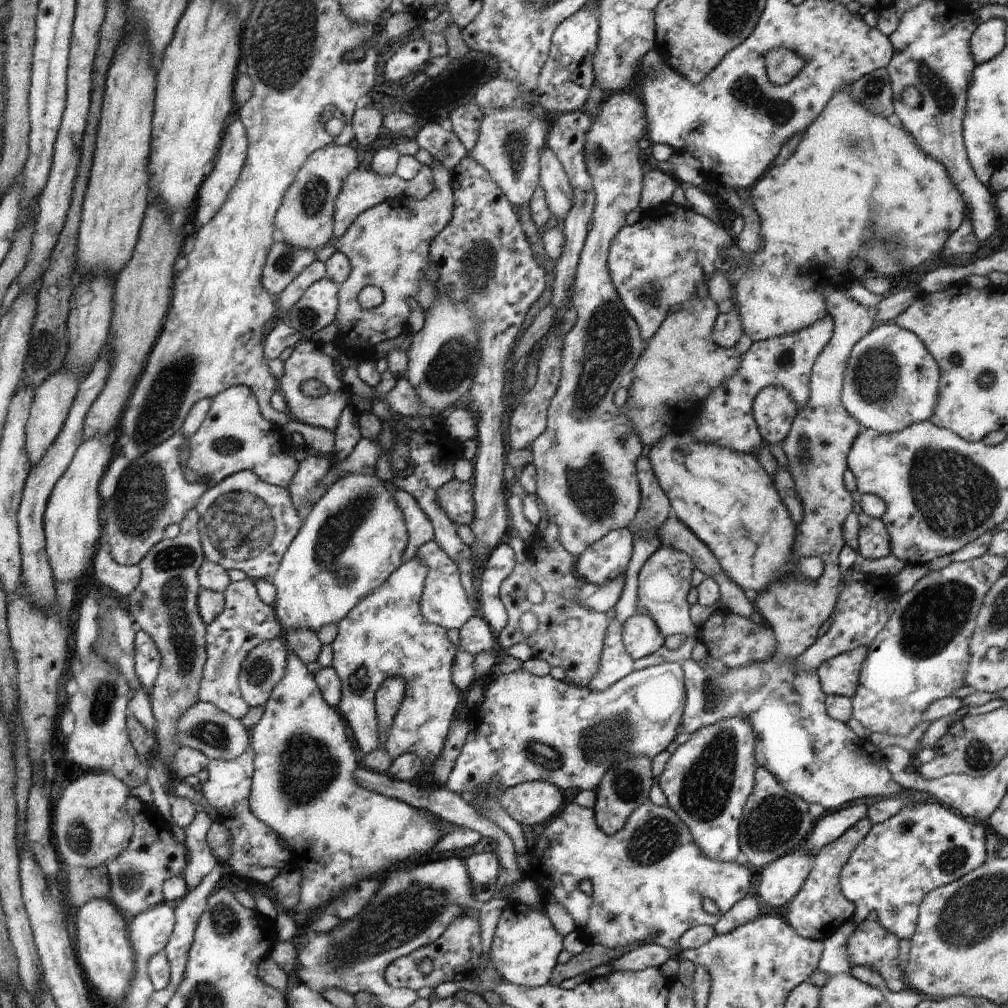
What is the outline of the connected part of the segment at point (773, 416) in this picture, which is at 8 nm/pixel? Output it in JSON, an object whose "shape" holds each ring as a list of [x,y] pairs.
{"shape":[[[781,386],[760,390],[753,402],[753,419],[765,444],[782,447],[797,412],[797,404]]]}

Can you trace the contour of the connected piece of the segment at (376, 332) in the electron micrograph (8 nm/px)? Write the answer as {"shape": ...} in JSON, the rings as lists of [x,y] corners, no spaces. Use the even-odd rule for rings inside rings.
{"shape":[[[436,159],[433,166],[433,191],[426,198],[420,201],[405,196],[389,198],[379,205],[360,213],[340,238],[332,238],[330,242],[338,251],[343,252],[348,257],[351,264],[349,277],[344,282],[337,283],[339,307],[335,320],[338,320],[339,329],[333,342],[340,351],[344,350],[348,355],[358,356],[361,360],[377,361],[379,355],[374,350],[374,346],[378,342],[396,338],[404,330],[409,329],[407,319],[410,314],[410,306],[406,303],[406,298],[415,298],[422,306],[424,313],[429,311],[432,305],[435,305],[436,282],[428,282],[422,276],[422,272],[426,270],[429,263],[431,240],[441,230],[444,230],[444,227],[452,218],[454,199],[451,171],[442,166],[441,162],[438,162]],[[368,284],[378,286],[384,294],[384,301],[379,306],[371,309],[362,308],[360,303],[358,303],[358,293]]]}

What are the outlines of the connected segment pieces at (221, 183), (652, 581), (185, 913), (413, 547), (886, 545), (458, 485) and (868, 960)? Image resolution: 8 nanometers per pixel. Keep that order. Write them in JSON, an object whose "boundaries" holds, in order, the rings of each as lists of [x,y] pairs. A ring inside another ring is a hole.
{"boundaries":[[[[241,120],[232,122],[223,132],[222,144],[212,160],[212,168],[197,192],[198,206],[212,206],[218,212],[230,189],[236,184],[247,157],[249,140]]],[[[659,548],[648,557],[648,560],[644,561],[639,570],[637,594],[639,602],[652,614],[652,620],[664,638],[672,635],[687,637],[699,635],[698,628],[692,622],[689,604],[686,601],[694,569],[694,563],[688,553],[672,548]]],[[[218,861],[216,866],[202,879],[202,882],[195,889],[189,890],[174,908],[176,922],[164,950],[171,970],[169,978],[170,986],[168,986],[168,988],[172,990],[172,994],[178,990],[180,983],[183,981],[188,953],[193,943],[198,919],[203,915],[204,909],[206,908],[207,898],[213,893],[218,883],[223,880],[223,875],[226,870],[227,867],[221,861]]],[[[389,485],[387,489],[400,507],[407,528],[408,544],[402,554],[402,563],[406,564],[415,557],[420,546],[435,540],[433,526],[411,494]]],[[[867,514],[858,515],[858,554],[867,559],[878,560],[891,553],[888,531],[882,519]]],[[[452,479],[442,485],[436,495],[436,501],[457,525],[469,525],[474,514],[473,484]]],[[[872,914],[847,938],[847,955],[852,965],[870,967],[879,972],[887,988],[897,993],[907,986],[904,973],[898,967],[898,942],[900,939],[887,931],[877,921],[876,914]]]]}

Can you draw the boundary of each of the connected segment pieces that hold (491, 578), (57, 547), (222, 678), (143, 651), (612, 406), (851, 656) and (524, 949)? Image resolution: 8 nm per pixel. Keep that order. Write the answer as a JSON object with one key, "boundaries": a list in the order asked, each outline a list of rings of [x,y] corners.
{"boundaries":[[[[500,543],[486,559],[482,576],[478,601],[481,604],[482,618],[499,632],[506,626],[507,610],[501,601],[499,592],[501,584],[514,570],[515,554],[508,543]]],[[[112,430],[110,434],[96,433],[88,440],[84,439],[80,446],[76,449],[72,462],[64,471],[62,478],[56,482],[56,486],[52,489],[48,502],[43,514],[44,522],[43,529],[45,532],[46,554],[53,572],[53,578],[60,580],[60,582],[68,582],[68,580],[76,581],[76,578],[83,572],[90,569],[90,564],[94,556],[95,545],[99,544],[102,538],[103,526],[99,517],[99,512],[102,510],[102,500],[100,498],[98,487],[103,477],[107,465],[113,459],[112,443],[116,430]]],[[[246,577],[241,581],[231,580],[223,592],[223,597],[224,610],[205,626],[207,661],[203,668],[198,698],[217,706],[235,719],[241,719],[251,709],[240,692],[239,674],[242,663],[247,654],[260,643],[283,638],[284,630],[274,607],[260,600],[253,579]]],[[[144,631],[135,634],[135,671],[144,687],[152,688],[161,665],[161,656],[154,641]]],[[[634,88],[608,96],[598,108],[599,114],[586,135],[584,158],[588,174],[595,191],[595,204],[592,230],[587,237],[579,256],[579,263],[570,290],[569,305],[577,312],[577,319],[565,334],[561,379],[558,390],[547,410],[547,425],[544,432],[534,440],[532,466],[536,472],[537,498],[546,506],[546,514],[558,527],[560,544],[575,556],[590,548],[592,543],[606,536],[611,530],[628,528],[632,524],[641,503],[641,492],[637,477],[636,459],[641,455],[643,442],[633,431],[632,421],[613,401],[615,392],[631,384],[632,371],[637,358],[644,352],[648,341],[641,337],[636,321],[626,312],[616,289],[613,287],[607,256],[610,245],[618,231],[626,225],[629,212],[639,206],[643,189],[642,165],[638,158],[638,141],[647,137],[645,104]]],[[[861,646],[822,662],[816,670],[822,690],[827,695],[842,695],[851,699],[866,655],[867,648]]],[[[512,901],[508,903],[508,905],[503,910],[500,920],[497,924],[495,935],[492,940],[491,949],[489,951],[490,960],[493,962],[494,968],[497,968],[497,971],[502,975],[503,980],[512,983],[513,985],[523,986],[523,987],[541,987],[544,985],[548,985],[548,980],[550,980],[551,972],[554,970],[554,967],[558,964],[556,959],[558,958],[558,954],[564,950],[563,947],[563,936],[559,934],[559,932],[554,928],[550,917],[543,910],[544,906],[542,906],[542,911],[538,907],[528,906],[526,903],[520,903],[518,901]]]]}

